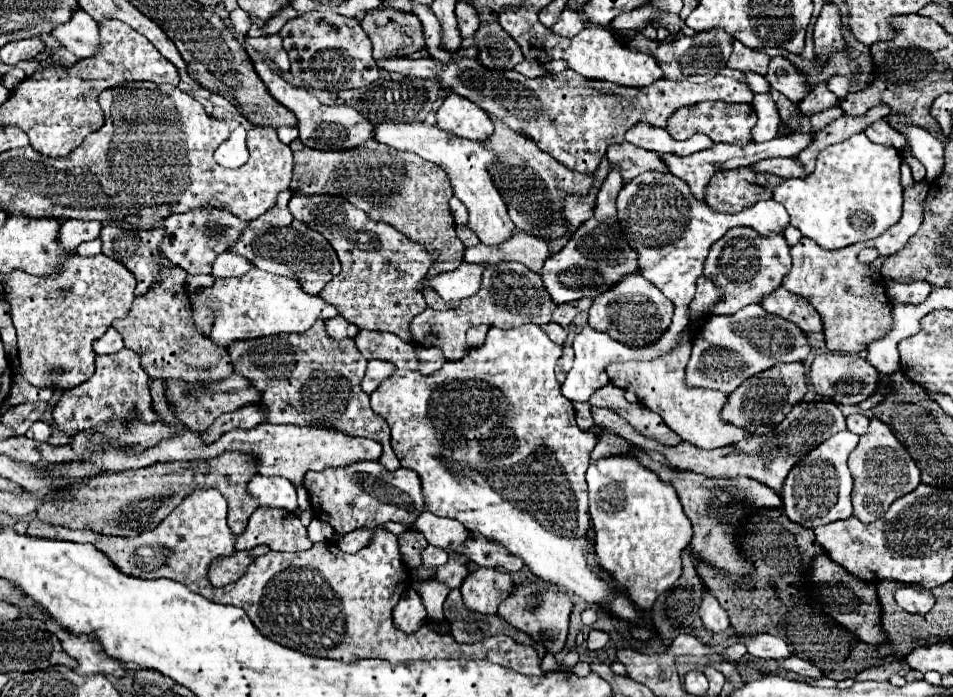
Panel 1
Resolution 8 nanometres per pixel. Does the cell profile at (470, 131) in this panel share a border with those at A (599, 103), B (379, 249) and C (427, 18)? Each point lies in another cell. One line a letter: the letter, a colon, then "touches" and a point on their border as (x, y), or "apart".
A: touches (473, 103)
B: apart
C: apart

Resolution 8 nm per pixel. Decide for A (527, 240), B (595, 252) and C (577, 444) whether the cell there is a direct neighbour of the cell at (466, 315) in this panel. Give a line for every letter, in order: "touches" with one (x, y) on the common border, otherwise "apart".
A: touches (517, 262)
B: touches (545, 289)
C: touches (514, 327)

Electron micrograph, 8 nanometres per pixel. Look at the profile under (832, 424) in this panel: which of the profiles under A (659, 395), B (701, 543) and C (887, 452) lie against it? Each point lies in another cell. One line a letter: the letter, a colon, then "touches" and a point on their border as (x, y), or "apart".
A: touches (714, 447)
B: touches (722, 477)
C: apart

